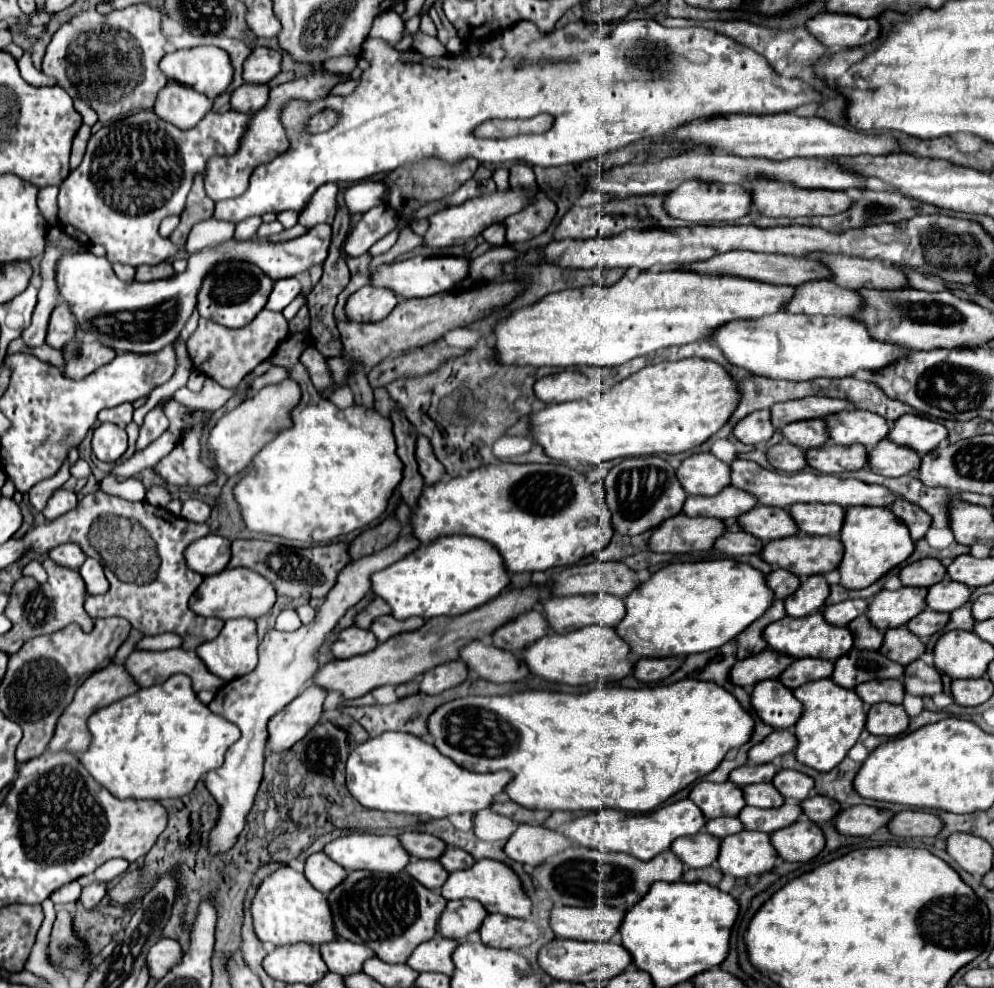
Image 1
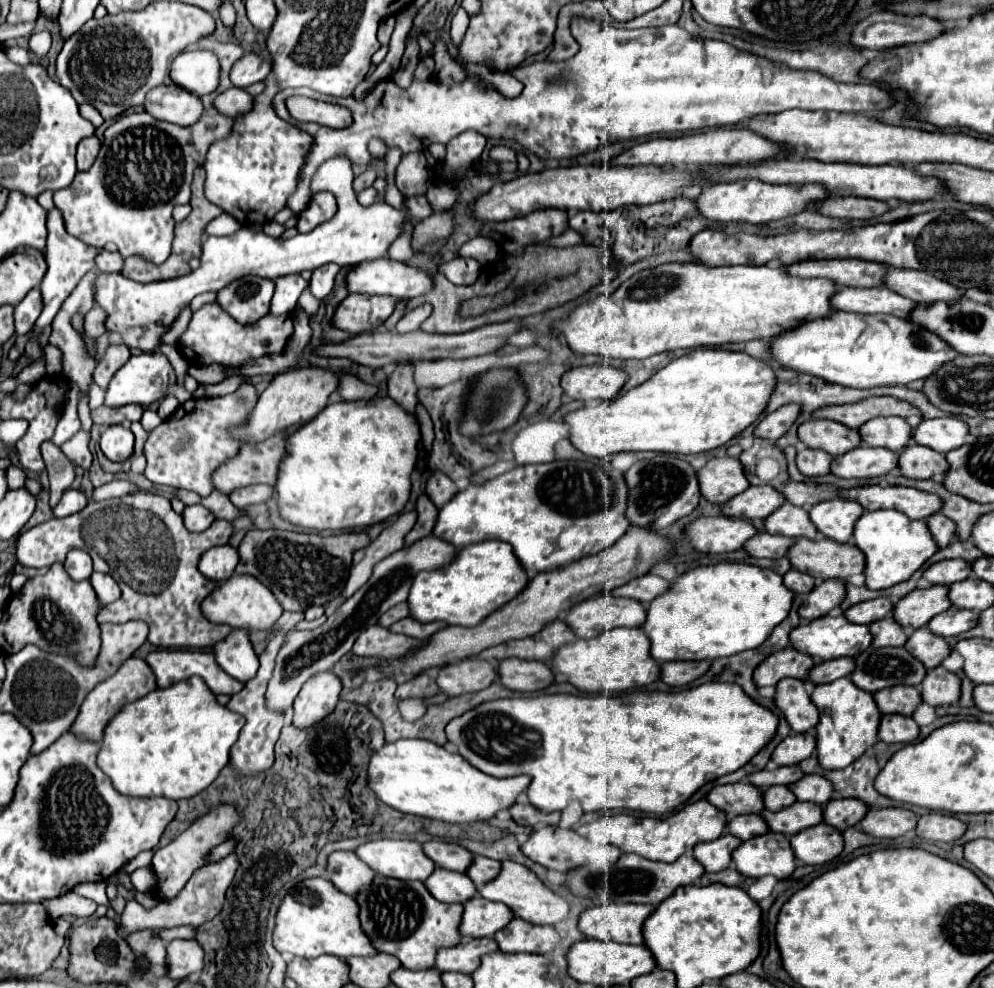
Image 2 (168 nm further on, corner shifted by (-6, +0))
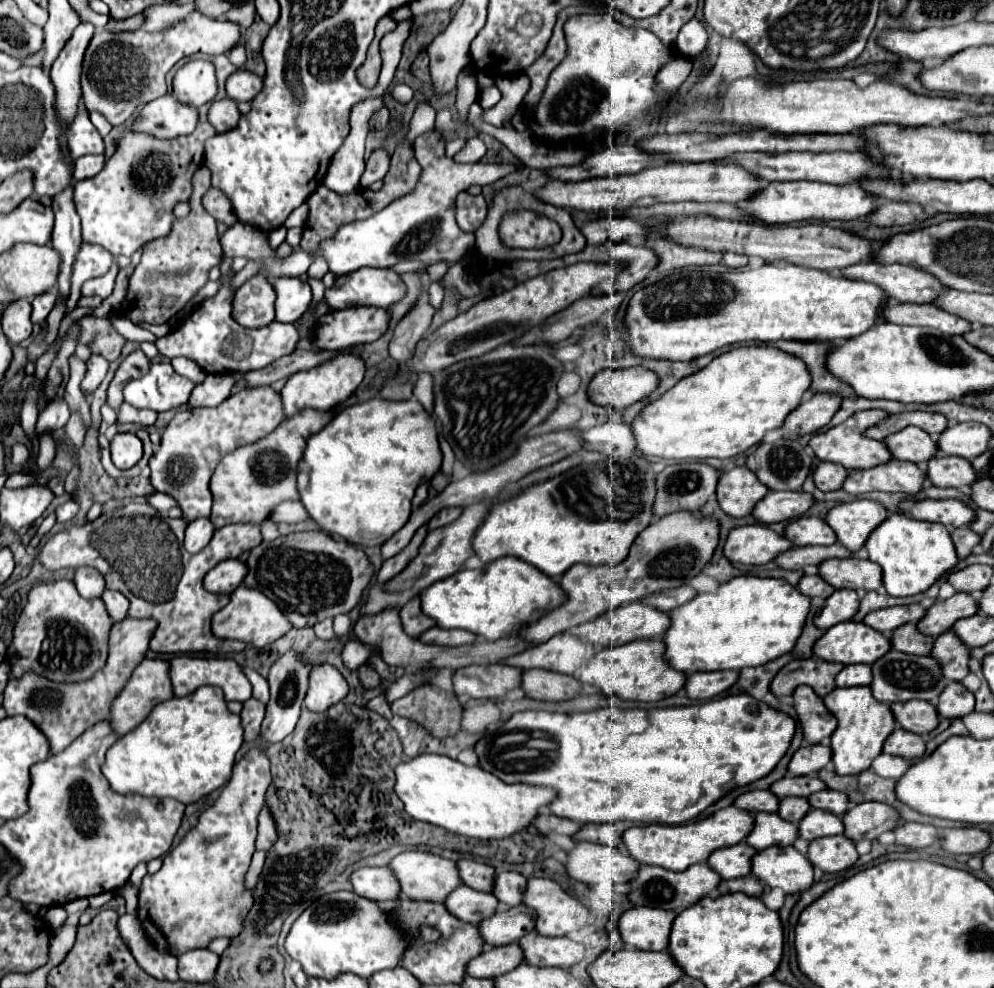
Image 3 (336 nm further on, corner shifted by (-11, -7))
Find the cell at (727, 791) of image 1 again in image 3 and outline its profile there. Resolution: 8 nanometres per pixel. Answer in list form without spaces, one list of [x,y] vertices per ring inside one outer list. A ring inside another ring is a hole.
[[[747,791],[743,795],[739,795],[733,801],[735,807],[755,813],[755,811],[767,811],[767,813],[775,813],[779,807],[779,797],[773,795],[771,791]]]

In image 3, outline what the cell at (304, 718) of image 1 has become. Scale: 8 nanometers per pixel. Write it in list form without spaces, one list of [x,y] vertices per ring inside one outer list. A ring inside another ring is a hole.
[[[315,665],[309,675],[309,691],[305,697],[305,707],[313,713],[323,713],[331,705],[345,699],[349,685],[345,677],[333,665]]]

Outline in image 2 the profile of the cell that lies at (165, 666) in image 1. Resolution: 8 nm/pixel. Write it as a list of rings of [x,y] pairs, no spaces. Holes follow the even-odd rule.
[[[154,650],[146,656],[152,672],[156,674],[158,688],[168,688],[190,676],[200,676],[214,694],[236,694],[242,682],[222,672],[212,652],[200,650]]]

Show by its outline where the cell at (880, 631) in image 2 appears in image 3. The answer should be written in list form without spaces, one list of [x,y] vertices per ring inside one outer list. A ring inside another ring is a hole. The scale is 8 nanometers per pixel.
[[[913,623],[901,625],[891,633],[891,647],[909,655],[929,655],[933,641],[933,637],[921,635]]]

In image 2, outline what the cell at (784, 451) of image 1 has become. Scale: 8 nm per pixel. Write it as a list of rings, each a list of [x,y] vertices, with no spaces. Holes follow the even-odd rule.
[[[806,448],[806,450],[800,450],[798,456],[796,456],[796,464],[798,464],[798,470],[804,474],[804,476],[826,476],[830,472],[830,464],[832,464],[832,456],[824,450],[812,450],[812,448]]]

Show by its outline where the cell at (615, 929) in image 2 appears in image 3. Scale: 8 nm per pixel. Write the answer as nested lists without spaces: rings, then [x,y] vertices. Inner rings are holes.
[[[633,907],[619,917],[619,933],[623,947],[643,951],[667,949],[669,931],[675,915],[665,909]]]

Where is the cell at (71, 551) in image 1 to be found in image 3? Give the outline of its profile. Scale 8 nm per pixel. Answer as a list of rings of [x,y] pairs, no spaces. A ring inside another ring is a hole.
[[[81,567],[75,569],[75,585],[81,597],[91,599],[91,597],[101,597],[103,589],[105,589],[105,579],[101,577],[101,573],[93,567]]]

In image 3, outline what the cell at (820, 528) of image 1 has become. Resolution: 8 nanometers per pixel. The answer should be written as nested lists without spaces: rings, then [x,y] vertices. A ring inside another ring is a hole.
[[[851,501],[835,505],[825,521],[835,531],[837,541],[851,553],[859,551],[869,533],[887,517],[887,509],[875,501]]]

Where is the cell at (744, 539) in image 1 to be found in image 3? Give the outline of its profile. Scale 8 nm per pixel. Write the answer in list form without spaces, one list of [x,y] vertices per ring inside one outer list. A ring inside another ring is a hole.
[[[835,543],[831,547],[791,547],[773,561],[781,569],[803,569],[805,565],[819,565],[821,561],[831,557],[851,557],[851,555],[853,553],[849,553],[841,543]]]

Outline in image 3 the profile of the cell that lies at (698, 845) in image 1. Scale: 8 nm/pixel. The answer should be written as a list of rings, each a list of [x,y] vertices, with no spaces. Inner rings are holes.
[[[745,841],[717,849],[713,855],[709,855],[709,867],[721,875],[721,879],[735,879],[735,877],[745,877],[751,873],[751,857],[757,851],[747,845]]]

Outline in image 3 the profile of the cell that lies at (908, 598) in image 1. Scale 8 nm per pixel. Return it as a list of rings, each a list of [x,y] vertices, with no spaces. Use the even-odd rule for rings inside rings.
[[[955,593],[949,599],[935,601],[917,623],[918,630],[934,638],[949,631],[956,621],[977,613],[977,601],[967,593]]]

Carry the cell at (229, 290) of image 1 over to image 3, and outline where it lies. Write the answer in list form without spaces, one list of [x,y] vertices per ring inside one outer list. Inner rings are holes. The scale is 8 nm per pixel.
[[[255,275],[245,281],[233,297],[233,319],[247,329],[265,327],[275,319],[275,289],[263,277]]]

